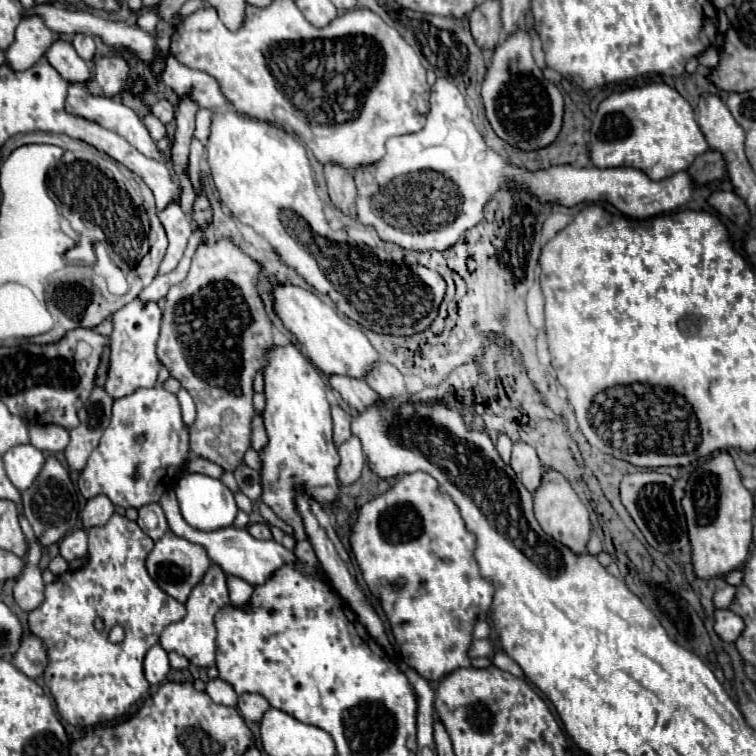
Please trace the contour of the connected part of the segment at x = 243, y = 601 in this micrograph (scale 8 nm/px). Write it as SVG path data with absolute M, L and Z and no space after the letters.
M229 576L229 596L231 596L231 606L239 608L239 610L249 610L251 606L251 596L253 596L253 586L247 584L241 578Z

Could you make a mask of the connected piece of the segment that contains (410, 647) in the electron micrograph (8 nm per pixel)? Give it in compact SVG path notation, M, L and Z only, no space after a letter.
M413 472L397 478L391 490L359 508L357 522L351 528L351 550L371 594L379 600L399 646L401 658L427 682L439 682L457 668L469 668L467 656L471 630L479 612L487 612L493 598L493 584L479 576L473 560L475 536L471 536L449 496L437 490L435 478L425 472Z

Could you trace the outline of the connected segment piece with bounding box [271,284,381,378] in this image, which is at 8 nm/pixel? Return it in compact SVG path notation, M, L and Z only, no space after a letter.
M273 286L273 310L281 318L283 326L297 338L299 346L305 348L309 360L325 374L345 374L363 378L371 370L371 362L381 360L377 350L369 344L359 326L343 320L329 304L321 302L317 294L299 286Z

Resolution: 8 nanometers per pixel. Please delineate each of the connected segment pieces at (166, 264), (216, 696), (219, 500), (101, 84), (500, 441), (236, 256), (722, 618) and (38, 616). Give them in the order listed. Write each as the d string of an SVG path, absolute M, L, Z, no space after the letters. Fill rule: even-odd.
M171 204L163 212L159 212L159 220L169 238L169 248L165 252L159 272L171 272L171 268L175 268L179 264L193 230L191 230L189 218L183 214L179 204Z
M215 678L215 680L209 680L207 682L207 694L209 694L213 702L229 707L236 707L238 702L238 695L235 694L233 686L227 684L225 680L221 678Z
M185 474L175 486L175 494L177 494L179 508L181 508L185 522L197 530L209 532L215 528L231 526L237 516L237 504L235 504L233 492L217 478L211 478L205 474Z
M105 56L97 60L95 74L93 78L85 84L91 94L101 94L101 96L115 96L119 94L127 82L129 82L129 64L121 56Z
M499 432L499 438L497 438L497 450L499 450L499 454L503 456L503 460L507 460L507 462L509 462L509 456L511 456L511 446L513 446L513 442L509 440L509 436L503 434L503 432Z
M223 238L199 244L187 278L167 294L161 336L157 342L161 364L189 390L197 406L197 418L191 426L191 452L219 464L227 472L233 472L243 462L243 456L251 446L251 420L255 414L253 378L265 364L265 350L273 346L271 322L255 288L257 274L259 264L243 254L231 240Z
M715 610L715 632L723 642L735 642L743 632L743 620L731 610Z
M115 512L105 526L89 530L87 562L77 570L67 570L55 582L45 584L43 604L29 612L29 630L41 638L47 648L43 680L57 702L61 718L73 726L95 726L125 718L131 706L149 690L149 682L143 674L145 652L159 642L159 634L165 626L179 622L185 616L185 604L167 596L147 574L145 560L153 546L155 542L137 526L137 522ZM97 618L103 620L101 630L95 628ZM115 624L125 628L125 640L119 644L107 640L107 634Z

